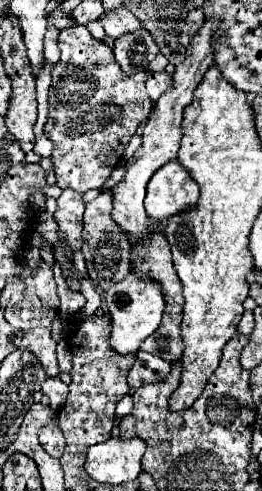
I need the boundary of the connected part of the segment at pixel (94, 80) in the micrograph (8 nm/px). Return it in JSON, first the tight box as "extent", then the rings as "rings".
{"extent":[44,25,154,193],"rings":[[[84,25],[62,29],[58,37],[58,47],[62,55],[52,69],[52,85],[48,97],[50,113],[44,125],[44,133],[54,143],[50,161],[54,165],[56,185],[60,189],[74,189],[78,193],[86,193],[90,189],[100,189],[106,183],[112,169],[122,159],[122,153],[128,147],[138,125],[144,123],[152,113],[154,103],[144,89],[146,73],[140,71],[132,77],[124,75],[112,55],[112,49],[104,41],[96,41]]]}

